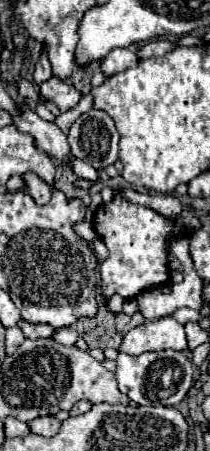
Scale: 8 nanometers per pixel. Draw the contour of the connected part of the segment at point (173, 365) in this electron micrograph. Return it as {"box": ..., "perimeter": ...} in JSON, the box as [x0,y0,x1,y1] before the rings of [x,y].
{"box":[116,351,194,407],"perimeter":[[[160,351],[160,353],[142,353],[138,357],[120,353],[116,359],[118,367],[116,367],[116,379],[118,379],[118,387],[124,395],[128,395],[134,403],[138,405],[164,405],[164,407],[174,407],[178,405],[188,389],[192,387],[194,379],[194,365],[190,361],[190,357],[186,353],[180,351]]]}

